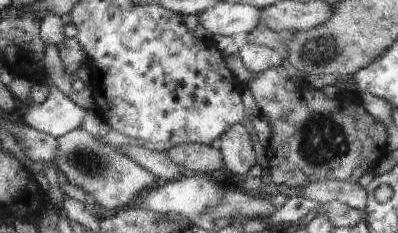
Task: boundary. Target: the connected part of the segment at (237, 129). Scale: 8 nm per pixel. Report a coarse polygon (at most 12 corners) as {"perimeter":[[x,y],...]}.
{"perimeter":[[244,125],[230,127],[215,142],[225,168],[247,175],[256,164]]}

